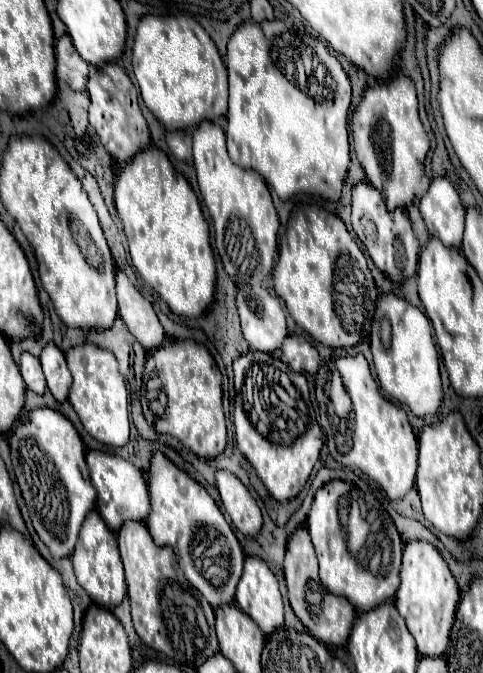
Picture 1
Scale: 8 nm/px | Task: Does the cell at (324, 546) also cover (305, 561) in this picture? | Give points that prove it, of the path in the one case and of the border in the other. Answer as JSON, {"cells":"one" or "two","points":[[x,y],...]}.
{"cells":"two","points":[[305,526],[309,531],[316,552],[321,582],[327,587],[329,592],[347,598],[356,608],[357,614]]}

